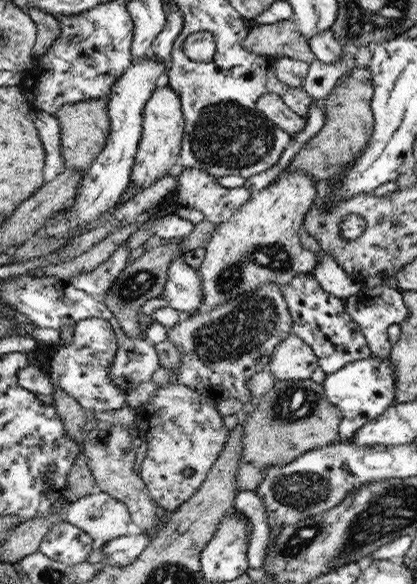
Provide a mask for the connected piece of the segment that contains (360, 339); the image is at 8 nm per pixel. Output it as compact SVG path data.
M311 272L299 273L282 287L282 292L292 316L291 333L313 349L317 365L324 373L334 373L353 361L363 360L371 355L364 334L346 311L345 301L326 293Z

